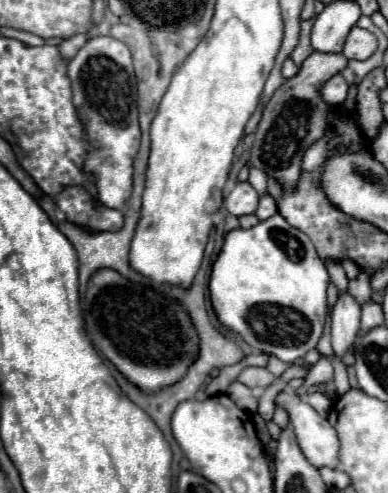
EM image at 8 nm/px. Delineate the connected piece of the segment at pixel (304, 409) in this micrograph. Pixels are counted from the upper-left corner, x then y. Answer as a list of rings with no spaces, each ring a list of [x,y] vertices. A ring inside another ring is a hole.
[[[293,390],[279,392],[275,398],[275,406],[281,406],[289,414],[293,434],[305,458],[315,468],[335,468],[339,458],[339,446],[333,426],[323,416],[319,416],[307,402],[303,402]]]

